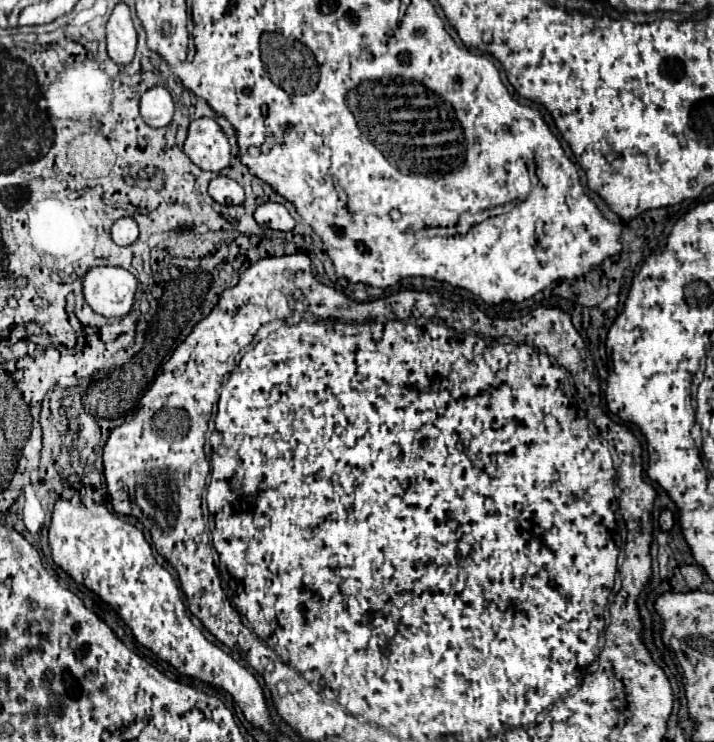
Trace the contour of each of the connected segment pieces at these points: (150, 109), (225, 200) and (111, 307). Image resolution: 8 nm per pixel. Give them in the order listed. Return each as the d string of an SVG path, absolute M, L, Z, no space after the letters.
M154 85L142 95L140 113L150 127L164 127L172 121L174 115L174 101L166 87Z
M218 175L210 181L210 195L220 205L240 205L244 201L244 189L230 177Z
M94 267L84 277L84 297L104 317L124 317L132 309L136 287L136 277L122 267Z

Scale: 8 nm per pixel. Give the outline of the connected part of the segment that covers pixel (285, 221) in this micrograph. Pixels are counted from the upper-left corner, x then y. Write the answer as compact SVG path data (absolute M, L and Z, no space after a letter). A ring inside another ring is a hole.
M264 203L256 209L254 219L270 229L280 229L280 231L292 231L296 221L294 217L288 213L288 209L280 203Z

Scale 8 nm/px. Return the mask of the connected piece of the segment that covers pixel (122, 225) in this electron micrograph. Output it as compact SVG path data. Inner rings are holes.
M122 217L112 225L112 239L118 245L132 245L138 239L138 223L132 217Z

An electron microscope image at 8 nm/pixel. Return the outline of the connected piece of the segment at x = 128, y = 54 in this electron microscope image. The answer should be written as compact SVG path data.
M118 3L114 7L106 25L106 37L108 37L108 55L112 57L112 61L120 65L130 63L136 51L138 35L126 3Z

